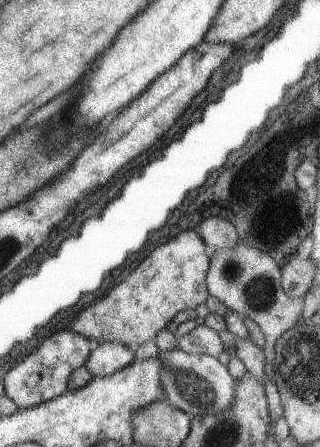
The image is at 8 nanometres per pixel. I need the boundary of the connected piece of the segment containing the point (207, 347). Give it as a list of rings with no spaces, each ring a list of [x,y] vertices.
[[[196,326],[190,333],[178,339],[176,347],[189,354],[208,354],[218,357],[224,351],[224,343],[217,331],[210,326]]]

